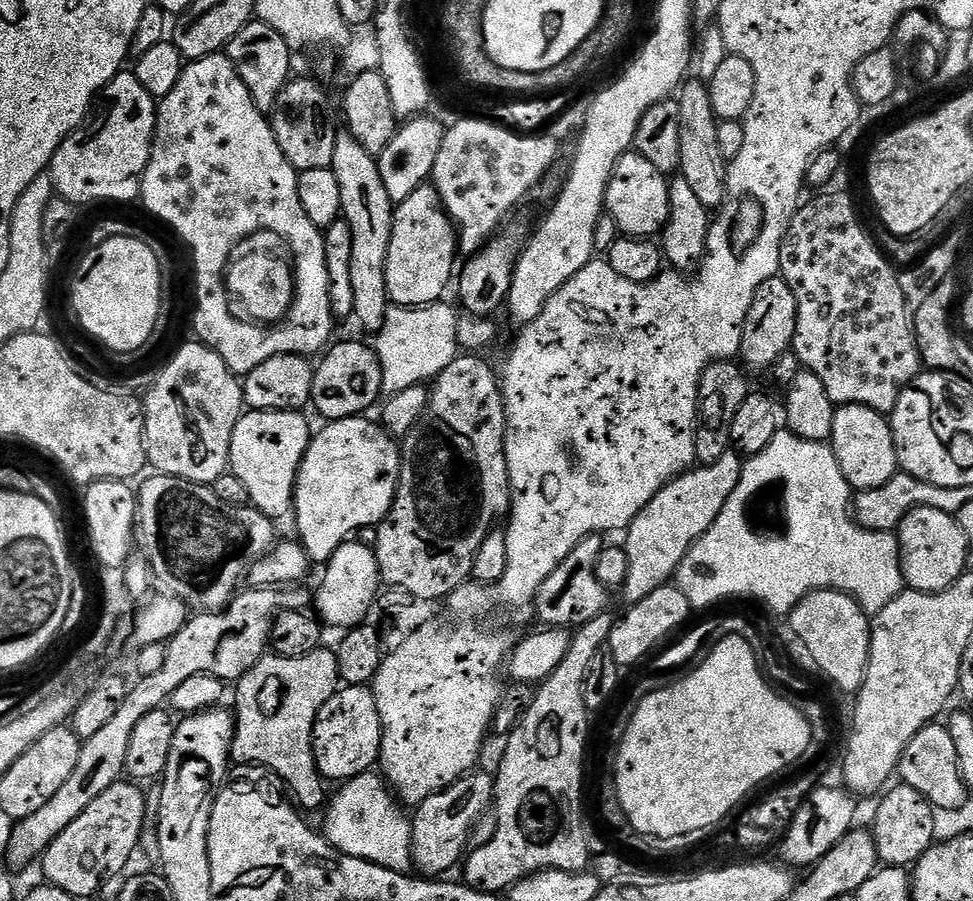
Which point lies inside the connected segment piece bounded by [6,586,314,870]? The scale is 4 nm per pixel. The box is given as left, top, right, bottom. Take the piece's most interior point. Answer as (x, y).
(226, 645)

